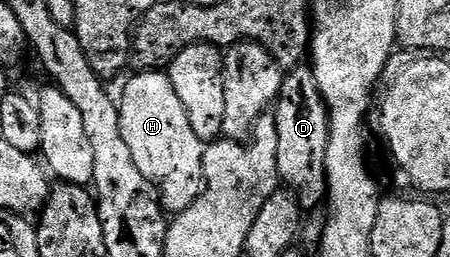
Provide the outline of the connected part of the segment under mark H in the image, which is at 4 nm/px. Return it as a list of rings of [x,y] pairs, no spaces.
[[[145,70],[131,75],[133,78],[118,94],[120,107],[120,127],[122,140],[130,144],[130,156],[134,164],[138,164],[138,172],[150,180],[150,184],[160,196],[160,205],[173,215],[182,213],[190,204],[200,198],[204,190],[204,147],[205,143],[194,136],[194,128],[190,128],[190,116],[186,116],[186,108],[182,108],[182,100],[178,100],[178,92],[174,92],[174,84],[170,84],[167,73],[160,70]]]

